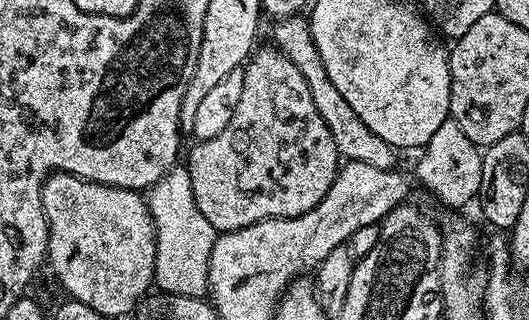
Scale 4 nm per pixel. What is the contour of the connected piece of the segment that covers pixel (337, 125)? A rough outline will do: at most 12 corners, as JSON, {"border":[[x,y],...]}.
{"border":[[304,16],[279,19],[275,49],[302,72],[341,159],[391,170],[374,136],[330,81]]}

